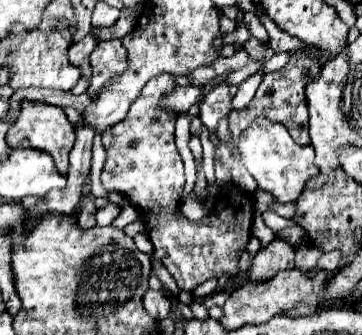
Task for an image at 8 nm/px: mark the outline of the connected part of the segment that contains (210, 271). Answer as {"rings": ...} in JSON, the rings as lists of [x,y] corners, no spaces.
{"rings":[[[172,75],[154,77],[142,89],[140,97],[132,103],[126,119],[122,119],[118,125],[112,125],[104,131],[102,143],[104,143],[104,149],[106,149],[108,157],[106,157],[106,165],[104,165],[104,171],[102,171],[102,183],[104,183],[106,189],[118,191],[124,197],[128,197],[130,203],[142,207],[142,217],[148,223],[146,233],[148,233],[148,237],[154,245],[154,257],[160,259],[166,265],[166,269],[176,279],[180,289],[192,291],[212,277],[218,279],[218,277],[226,275],[230,279],[230,277],[238,275],[240,253],[250,239],[254,207],[252,207],[252,199],[242,199],[244,195],[240,193],[240,189],[224,187],[220,191],[220,199],[224,199],[224,203],[218,203],[212,209],[212,213],[210,213],[212,219],[210,219],[208,225],[196,225],[196,223],[190,223],[188,219],[176,215],[176,207],[180,205],[180,193],[182,193],[182,187],[184,187],[184,163],[182,163],[182,157],[180,157],[180,153],[174,145],[174,123],[176,123],[178,115],[170,109],[160,107],[160,99],[164,95],[170,95],[174,89],[176,89],[176,81],[174,81]]]}

